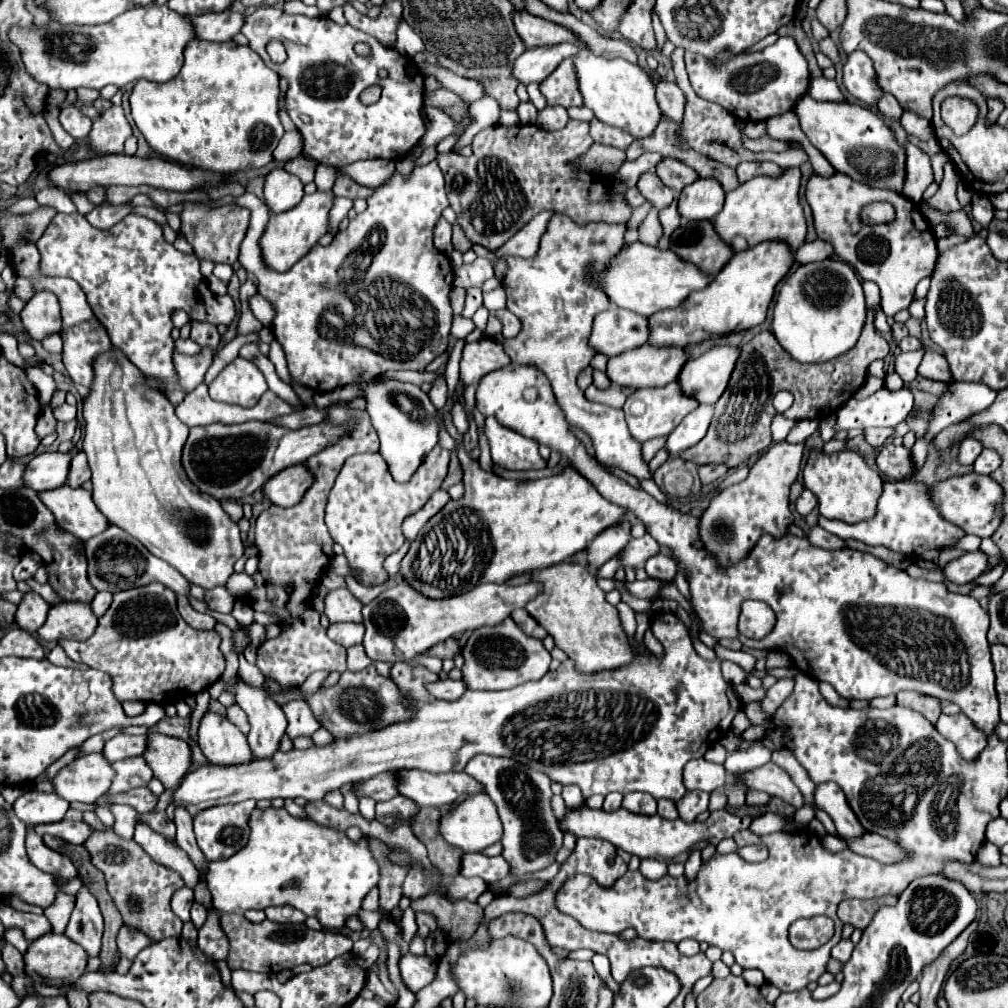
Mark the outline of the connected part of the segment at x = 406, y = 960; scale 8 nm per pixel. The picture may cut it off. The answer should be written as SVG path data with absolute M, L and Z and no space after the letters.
M405 953L399 959L399 971L401 971L401 979L403 983L411 989L411 991L419 991L425 985L429 985L429 981L433 981L435 971L437 971L437 963L435 959L427 957L427 955L413 955L413 953Z

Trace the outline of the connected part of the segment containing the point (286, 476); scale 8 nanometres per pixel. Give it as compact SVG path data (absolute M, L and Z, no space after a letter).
M297 463L297 465L291 465L287 469L283 469L281 473L275 473L275 477L265 481L261 491L263 491L263 497L271 505L293 507L301 501L305 489L309 485L311 485L309 471L305 469L305 465Z

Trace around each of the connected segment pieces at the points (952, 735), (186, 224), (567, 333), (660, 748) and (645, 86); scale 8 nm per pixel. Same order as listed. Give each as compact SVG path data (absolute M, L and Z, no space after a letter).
M963 713L955 715L941 715L937 721L937 731L947 737L951 743L955 743L959 755L965 761L975 761L977 753L981 753L987 745L987 739L973 729L971 721Z
M185 203L181 213L181 233L193 245L199 259L211 259L219 263L235 263L239 257L239 245L249 227L249 209L239 205L223 205L207 209L197 203Z
M557 213L549 221L547 233L541 239L537 255L523 259L503 255L507 265L503 289L507 291L507 309L521 321L521 331L513 339L503 339L503 349L517 363L537 365L553 385L559 407L565 411L569 425L585 431L591 437L595 457L603 465L619 467L637 479L649 479L651 471L641 461L641 443L633 441L627 431L621 409L601 403L589 403L577 387L577 375L589 366L595 355L589 349L589 333L593 317L609 307L609 299L593 285L585 285L585 265L603 265L623 245L625 223L585 223L577 225L569 217Z
M655 613L653 617L653 625L651 625L651 631L653 635L661 641L661 645L665 647L665 657L659 661L657 657L649 657L649 659L643 659L643 657L635 657L633 663L629 663L629 667L621 667L621 669L615 669L615 671L599 671L599 673L593 673L593 675L583 675L583 673L577 673L575 667L573 667L573 661L567 659L559 665L557 671L549 671L543 679L539 681L529 681L525 685L519 685L519 687L513 687L513 689L505 689L505 691L467 691L461 699L457 701L431 701L427 705L423 705L415 717L411 721L403 721L403 723L395 723L395 725L389 725L385 729L379 729L379 731L371 731L371 733L363 733L363 735L353 735L353 737L347 737L347 739L337 739L333 745L327 745L327 747L317 747L313 745L311 749L305 749L305 751L299 751L299 749L293 749L289 753L281 753L277 751L277 757L273 759L257 759L253 761L251 765L231 765L231 767L217 767L217 765L205 765L205 767L199 767L191 773L185 775L185 779L181 781L181 787L177 787L177 791L173 793L173 805L181 805L185 807L193 817L203 811L203 809L209 809L209 807L215 807L215 805L227 805L227 803L241 803L241 801L247 801L247 799L255 799L255 801L261 801L261 799L291 799L291 797L303 797L303 799L311 799L311 801L319 801L323 799L323 795L327 791L333 791L333 789L339 789L343 783L355 783L355 781L367 781L369 777L375 777L377 773L383 773L383 771L395 771L395 769L423 769L423 771L429 771L429 773L449 773L449 771L463 771L467 761L479 753L485 753L485 755L495 755L495 757L509 757L509 759L515 759L539 773L545 773L551 781L555 783L561 783L561 785L577 785L583 793L583 799L589 799L591 795L595 793L601 793L601 795L607 795L611 791L619 791L619 793L631 793L631 791L645 791L645 793L651 793L655 799L661 799L661 797L667 797L671 801L679 801L683 797L683 793L687 791L685 785L683 785L683 765L689 761L689 759L697 759L697 757L703 757L705 751L715 743L715 739L719 739L721 735L727 733L727 729L731 727L731 721L733 717L737 715L737 711L743 709L743 703L737 701L733 689L729 683L725 683L725 679L721 677L721 669L719 669L719 661L707 661L703 657L697 655L695 647L693 647L693 641L691 641L691 635L689 635L689 629L687 625L673 613Z
M579 55L575 57L575 69L585 105L595 113L599 121L629 131L635 139L653 135L663 115L655 99L655 85L639 65L631 65L625 59L607 61L597 55Z

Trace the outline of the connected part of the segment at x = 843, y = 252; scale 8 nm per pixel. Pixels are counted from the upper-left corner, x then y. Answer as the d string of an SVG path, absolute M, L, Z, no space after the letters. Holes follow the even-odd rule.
M839 171L831 177L813 173L805 185L805 199L813 211L817 237L829 241L835 255L855 267L861 279L879 285L885 315L893 317L897 311L907 309L913 301L915 285L933 273L937 261L937 241L919 207L893 189L873 189ZM869 201L891 201L897 209L897 221L881 227L861 225L859 209Z

